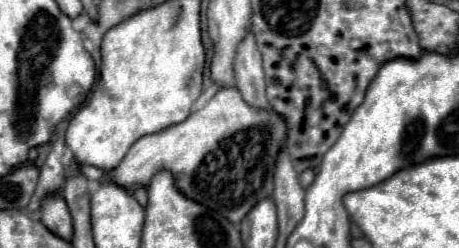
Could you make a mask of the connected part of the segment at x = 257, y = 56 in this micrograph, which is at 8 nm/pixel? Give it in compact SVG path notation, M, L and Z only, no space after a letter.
M247 32L247 36L239 42L235 62L235 84L239 92L243 94L245 102L251 106L267 108L265 98L265 78L263 78L263 64L261 64L261 52L257 48L253 32Z

